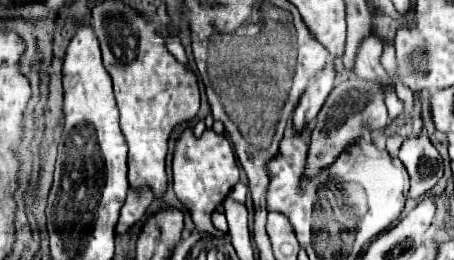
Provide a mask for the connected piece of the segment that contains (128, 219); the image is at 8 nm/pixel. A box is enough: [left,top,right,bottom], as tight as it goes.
[116,189,152,233]

